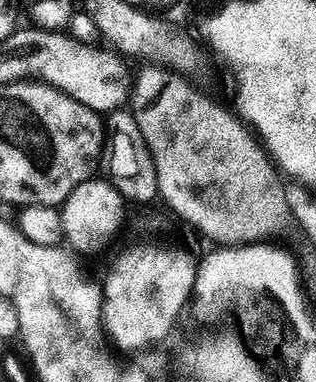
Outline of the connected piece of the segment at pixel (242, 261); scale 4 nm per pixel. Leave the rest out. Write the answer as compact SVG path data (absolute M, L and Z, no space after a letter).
M246 243L242 246L214 247L213 251L206 251L205 264L203 268L196 268L195 271L195 288L194 295L197 296L200 292L209 294L209 290L219 290L221 286L226 286L227 282L235 282L237 276L247 276L249 274L249 286L256 288L265 284L267 288L275 290L276 297L279 297L283 302L287 303L289 310L299 308L299 294L297 292L297 284L295 277L300 272L293 272L293 264L291 262L295 256L290 251L285 251L275 247L275 244L270 243Z

